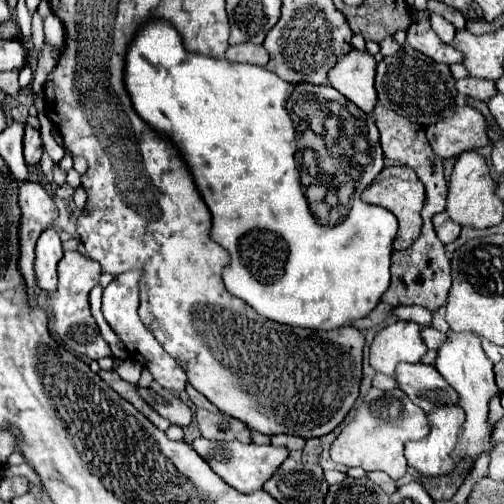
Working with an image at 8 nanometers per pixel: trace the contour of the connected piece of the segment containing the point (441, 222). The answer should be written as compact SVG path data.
M446 212L436 214L436 216L432 218L432 222L434 222L436 236L440 238L442 244L450 244L450 242L454 242L454 240L458 238L458 234L460 234L460 226L458 226L456 222L452 222L450 216L448 216Z

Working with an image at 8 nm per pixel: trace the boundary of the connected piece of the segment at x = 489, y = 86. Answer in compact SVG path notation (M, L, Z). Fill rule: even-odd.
M472 76L456 80L456 88L460 94L476 98L476 100L484 100L484 102L488 102L496 94L494 82L482 80L482 78L472 78Z

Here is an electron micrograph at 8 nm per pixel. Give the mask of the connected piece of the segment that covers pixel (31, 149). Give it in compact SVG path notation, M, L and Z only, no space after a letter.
M30 124L26 126L26 134L24 134L24 158L30 166L36 166L42 158L42 140L40 140L40 132L36 128L32 128Z

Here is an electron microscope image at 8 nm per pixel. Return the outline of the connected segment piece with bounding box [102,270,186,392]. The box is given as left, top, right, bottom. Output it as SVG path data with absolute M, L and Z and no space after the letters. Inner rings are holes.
M136 270L124 272L124 274L116 276L104 288L104 294L102 294L102 314L104 314L106 322L110 324L110 328L116 332L116 336L122 340L126 350L130 352L132 360L140 362L146 370L150 370L154 380L160 386L164 386L166 390L182 392L184 386L186 386L186 374L184 374L182 366L172 356L168 356L164 352L160 342L152 336L152 332L146 330L146 326L138 318L138 276L140 276L140 272L136 272Z

